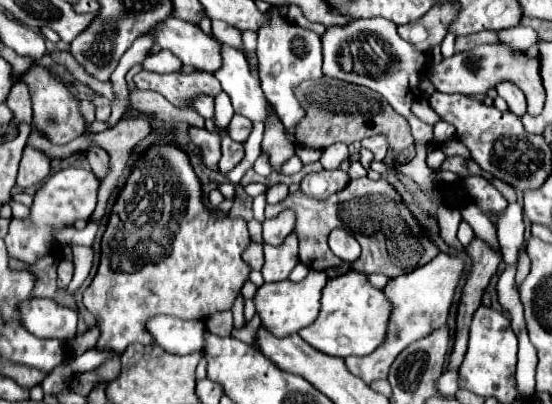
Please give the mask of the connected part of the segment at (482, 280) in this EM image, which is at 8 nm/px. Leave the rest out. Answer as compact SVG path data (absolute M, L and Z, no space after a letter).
M475 237L467 245L467 253L471 257L471 269L461 293L459 313L457 313L457 329L455 329L455 347L449 359L449 367L455 369L467 351L469 341L469 323L473 319L473 313L477 311L481 303L481 295L485 287L489 285L491 277L497 271L497 265L501 263L501 253L491 249L489 243L485 243L481 237Z

